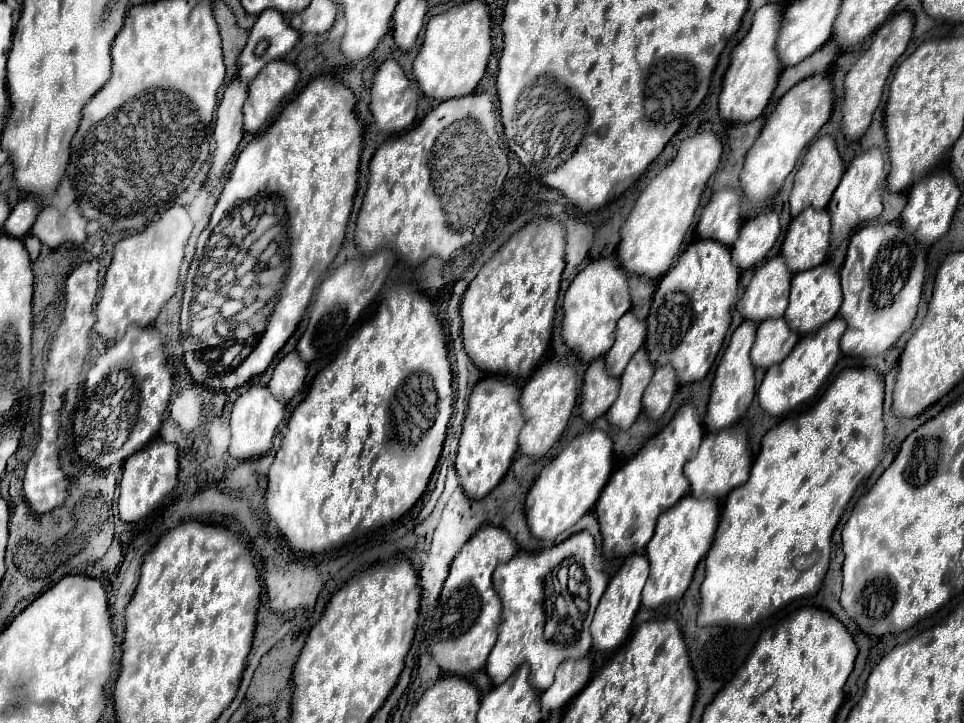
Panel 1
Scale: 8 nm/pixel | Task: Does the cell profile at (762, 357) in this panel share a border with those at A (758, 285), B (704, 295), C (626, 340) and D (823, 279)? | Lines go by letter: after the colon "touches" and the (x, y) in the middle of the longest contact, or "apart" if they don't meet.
A: touches (770, 318)
B: apart
C: apart
D: touches (791, 327)

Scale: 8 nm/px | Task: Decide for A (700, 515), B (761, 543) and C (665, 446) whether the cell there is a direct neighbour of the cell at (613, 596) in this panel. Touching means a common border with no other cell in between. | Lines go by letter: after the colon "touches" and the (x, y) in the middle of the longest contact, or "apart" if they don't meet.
A: touches (646, 578)
B: apart
C: touches (633, 553)

